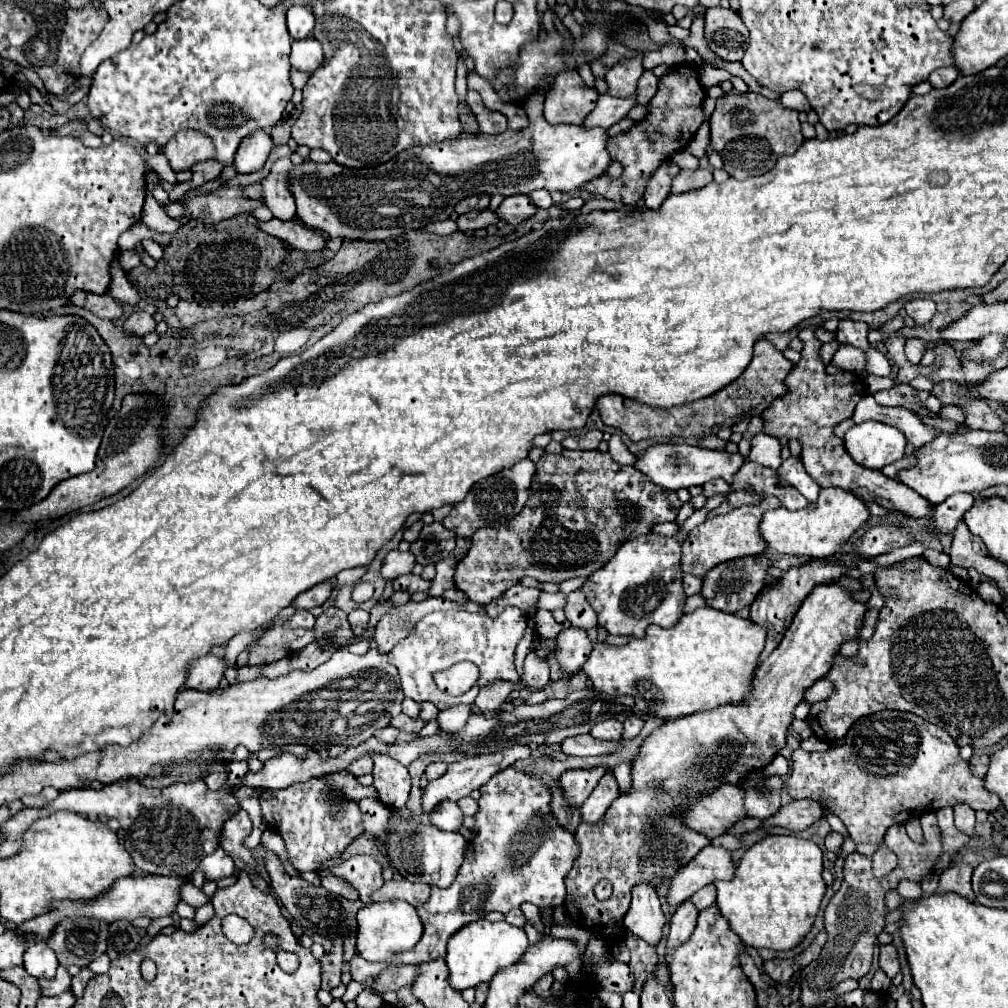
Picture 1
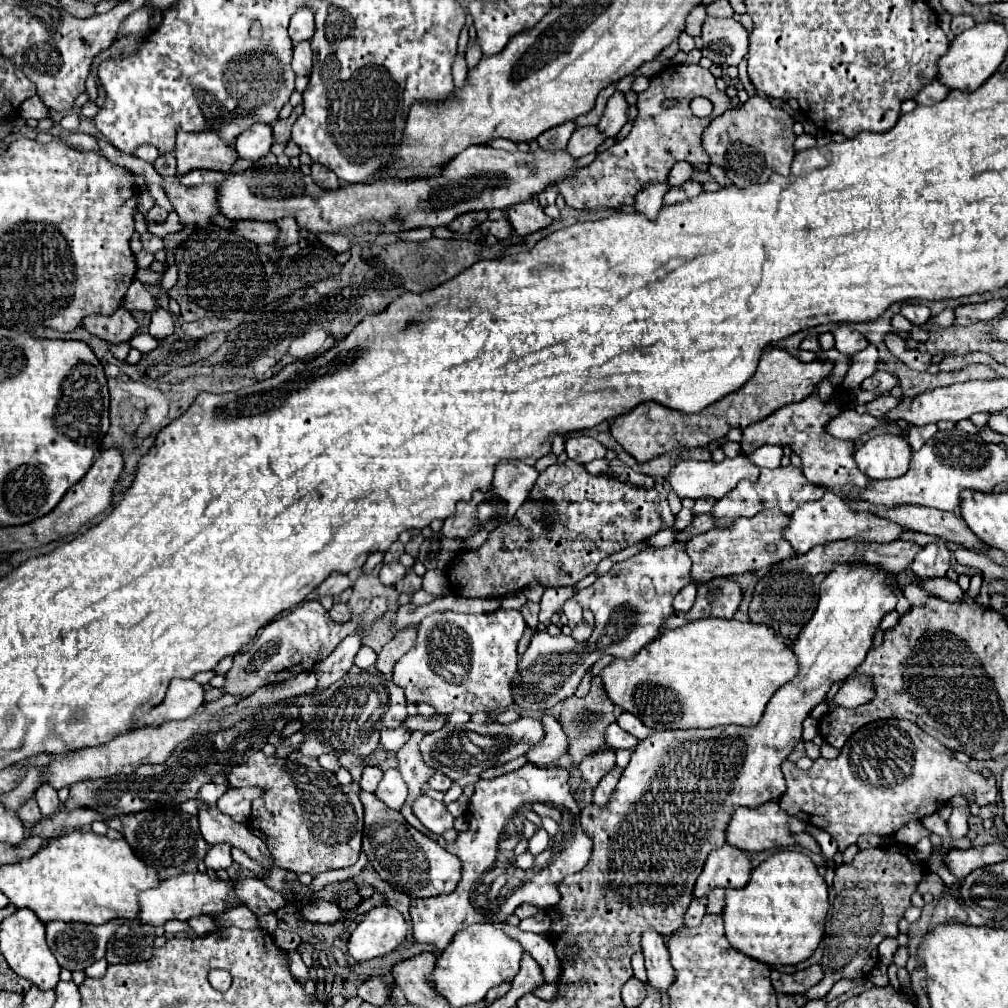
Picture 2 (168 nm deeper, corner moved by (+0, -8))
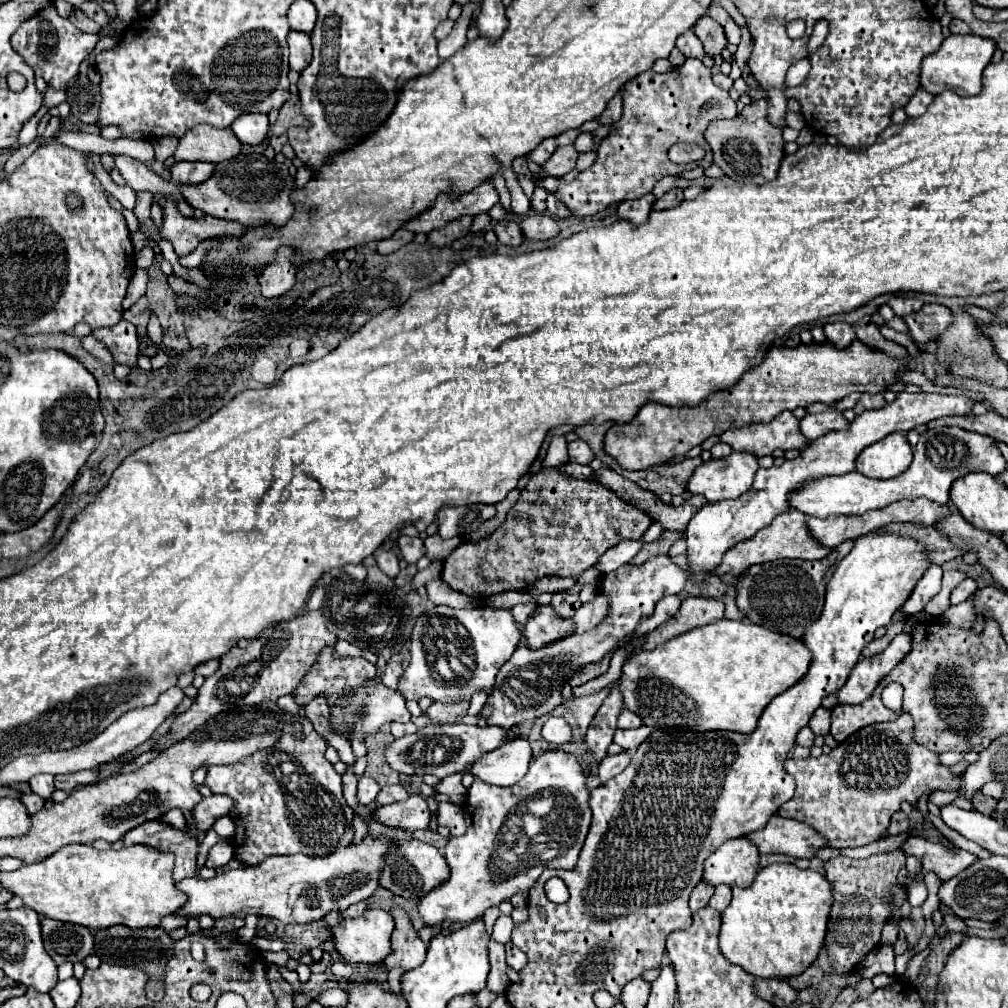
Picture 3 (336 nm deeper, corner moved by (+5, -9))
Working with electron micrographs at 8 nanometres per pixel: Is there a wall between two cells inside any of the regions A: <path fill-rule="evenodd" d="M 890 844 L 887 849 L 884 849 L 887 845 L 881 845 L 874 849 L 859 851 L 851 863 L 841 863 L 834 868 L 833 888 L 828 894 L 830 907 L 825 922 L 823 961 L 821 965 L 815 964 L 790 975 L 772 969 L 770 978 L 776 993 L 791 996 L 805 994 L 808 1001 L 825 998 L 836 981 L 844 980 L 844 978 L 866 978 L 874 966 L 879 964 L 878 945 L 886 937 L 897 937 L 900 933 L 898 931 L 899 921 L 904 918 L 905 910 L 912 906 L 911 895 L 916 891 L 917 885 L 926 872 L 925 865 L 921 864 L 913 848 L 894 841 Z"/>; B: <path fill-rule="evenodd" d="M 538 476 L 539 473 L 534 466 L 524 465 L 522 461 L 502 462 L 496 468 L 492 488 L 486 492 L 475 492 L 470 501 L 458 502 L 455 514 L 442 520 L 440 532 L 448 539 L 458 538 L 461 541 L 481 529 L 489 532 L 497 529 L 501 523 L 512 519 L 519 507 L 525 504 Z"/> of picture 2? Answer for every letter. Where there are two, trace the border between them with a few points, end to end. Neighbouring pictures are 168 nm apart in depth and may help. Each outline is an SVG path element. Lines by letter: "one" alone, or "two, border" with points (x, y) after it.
A: two, border (820, 965), (823, 977), (804, 993)
B: one

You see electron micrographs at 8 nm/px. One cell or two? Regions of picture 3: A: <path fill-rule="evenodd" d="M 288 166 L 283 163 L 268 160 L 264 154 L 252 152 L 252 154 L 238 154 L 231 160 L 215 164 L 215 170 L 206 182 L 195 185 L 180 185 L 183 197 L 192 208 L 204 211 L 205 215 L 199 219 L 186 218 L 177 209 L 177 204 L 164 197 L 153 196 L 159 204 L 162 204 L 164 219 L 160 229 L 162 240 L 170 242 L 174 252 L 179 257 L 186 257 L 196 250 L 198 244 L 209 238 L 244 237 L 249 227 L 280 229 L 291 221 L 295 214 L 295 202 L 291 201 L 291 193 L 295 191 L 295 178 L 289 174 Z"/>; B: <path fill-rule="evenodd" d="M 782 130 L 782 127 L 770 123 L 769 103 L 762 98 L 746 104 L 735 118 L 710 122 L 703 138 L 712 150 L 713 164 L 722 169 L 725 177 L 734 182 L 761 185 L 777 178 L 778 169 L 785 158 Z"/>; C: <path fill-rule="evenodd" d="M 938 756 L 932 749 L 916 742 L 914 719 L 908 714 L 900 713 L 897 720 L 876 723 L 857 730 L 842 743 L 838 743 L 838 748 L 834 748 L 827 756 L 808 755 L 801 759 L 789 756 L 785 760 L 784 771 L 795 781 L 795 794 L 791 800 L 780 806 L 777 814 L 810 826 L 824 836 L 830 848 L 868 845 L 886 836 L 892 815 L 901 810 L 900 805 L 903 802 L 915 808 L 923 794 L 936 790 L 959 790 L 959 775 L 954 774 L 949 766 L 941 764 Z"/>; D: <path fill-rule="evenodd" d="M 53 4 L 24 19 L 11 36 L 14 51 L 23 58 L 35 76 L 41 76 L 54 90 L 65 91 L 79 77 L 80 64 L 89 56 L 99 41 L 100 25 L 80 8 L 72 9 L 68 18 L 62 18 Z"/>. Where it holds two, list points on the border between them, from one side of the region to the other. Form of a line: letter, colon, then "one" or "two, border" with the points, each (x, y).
A: two, border (205, 215), (209, 214), (225, 219), (234, 219), (249, 226)
B: one
C: one
D: two, border (68, 18), (78, 29), (97, 33)

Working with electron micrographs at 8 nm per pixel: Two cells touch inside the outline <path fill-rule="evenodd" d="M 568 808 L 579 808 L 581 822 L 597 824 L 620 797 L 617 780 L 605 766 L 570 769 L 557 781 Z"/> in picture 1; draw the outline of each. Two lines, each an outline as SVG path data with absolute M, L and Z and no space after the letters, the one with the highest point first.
M605 766L565 771L559 777L557 784L560 786L560 793L562 793L566 806L580 808L593 789L597 787L605 772Z
M605 772L597 787L579 808L581 822L597 824L617 797L620 797L617 780L611 772Z

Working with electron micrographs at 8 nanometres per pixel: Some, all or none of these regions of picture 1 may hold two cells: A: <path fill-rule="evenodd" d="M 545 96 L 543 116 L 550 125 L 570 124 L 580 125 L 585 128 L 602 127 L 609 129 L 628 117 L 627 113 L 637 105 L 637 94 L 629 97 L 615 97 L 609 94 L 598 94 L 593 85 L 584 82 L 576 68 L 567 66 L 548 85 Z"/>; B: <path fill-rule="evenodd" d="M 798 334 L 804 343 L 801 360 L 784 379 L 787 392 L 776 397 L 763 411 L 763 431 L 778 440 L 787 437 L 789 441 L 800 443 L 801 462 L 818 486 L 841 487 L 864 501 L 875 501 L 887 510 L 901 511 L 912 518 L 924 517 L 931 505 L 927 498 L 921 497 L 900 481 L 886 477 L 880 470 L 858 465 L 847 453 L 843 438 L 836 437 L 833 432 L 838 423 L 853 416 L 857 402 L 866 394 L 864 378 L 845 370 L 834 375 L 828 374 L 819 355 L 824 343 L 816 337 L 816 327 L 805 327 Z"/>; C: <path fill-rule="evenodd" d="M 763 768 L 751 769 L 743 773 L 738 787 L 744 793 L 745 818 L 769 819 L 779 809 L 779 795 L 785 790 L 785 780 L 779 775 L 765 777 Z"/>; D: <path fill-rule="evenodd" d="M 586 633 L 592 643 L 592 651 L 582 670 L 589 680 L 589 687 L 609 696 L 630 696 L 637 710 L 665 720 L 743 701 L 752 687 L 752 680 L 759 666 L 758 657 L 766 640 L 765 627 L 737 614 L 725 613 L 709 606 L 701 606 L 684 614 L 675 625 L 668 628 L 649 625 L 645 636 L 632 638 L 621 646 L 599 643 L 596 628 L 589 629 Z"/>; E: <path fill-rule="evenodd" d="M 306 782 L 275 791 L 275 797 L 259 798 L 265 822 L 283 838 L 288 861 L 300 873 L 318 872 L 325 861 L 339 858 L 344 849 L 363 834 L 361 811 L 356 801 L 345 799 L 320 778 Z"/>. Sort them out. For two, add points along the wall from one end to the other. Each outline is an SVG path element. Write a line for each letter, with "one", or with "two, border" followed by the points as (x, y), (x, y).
A: two, border (599, 94), (595, 106), (586, 115), (582, 125)
B: one
C: one
D: one
E: one

